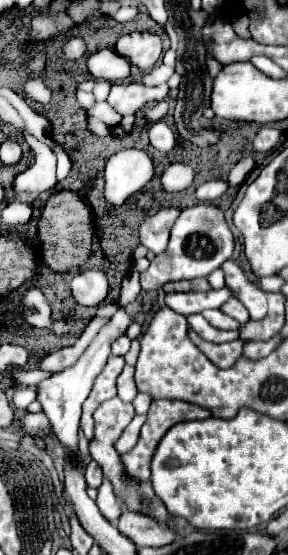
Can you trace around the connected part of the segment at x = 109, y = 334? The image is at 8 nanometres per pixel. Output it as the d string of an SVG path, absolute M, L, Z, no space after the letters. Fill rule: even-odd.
M117 311L111 317L111 321L99 331L99 335L95 337L95 341L87 347L87 351L81 355L81 359L73 367L69 367L63 373L57 373L57 375L53 375L49 379L43 379L37 385L37 401L41 403L45 415L49 417L57 439L65 447L65 455L67 457L79 457L79 419L81 419L81 405L83 405L83 401L91 393L93 379L101 373L101 367L105 367L107 357L111 355L109 341L113 341L117 335L125 335L125 329L131 323L133 323L133 317L127 311Z

